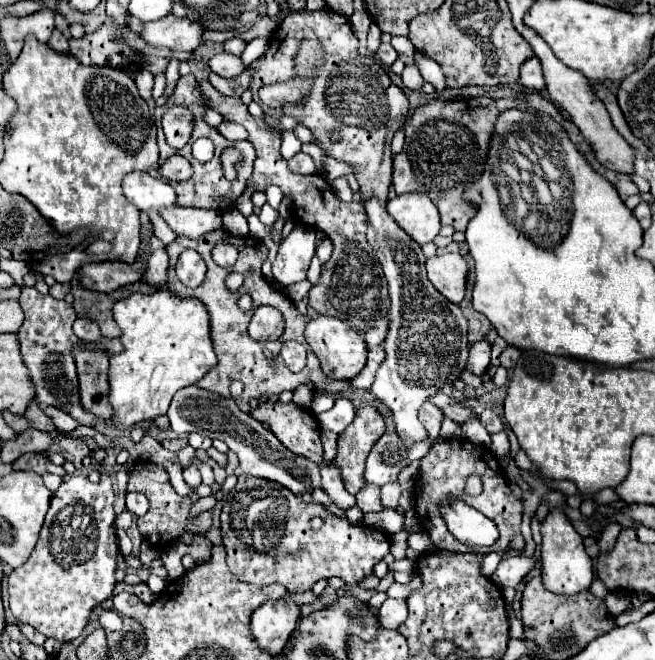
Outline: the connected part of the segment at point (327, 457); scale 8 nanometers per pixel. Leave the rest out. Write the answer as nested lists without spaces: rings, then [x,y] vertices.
[[[329,430],[322,431],[321,441],[325,449],[323,462],[330,462],[337,454],[338,435]]]

